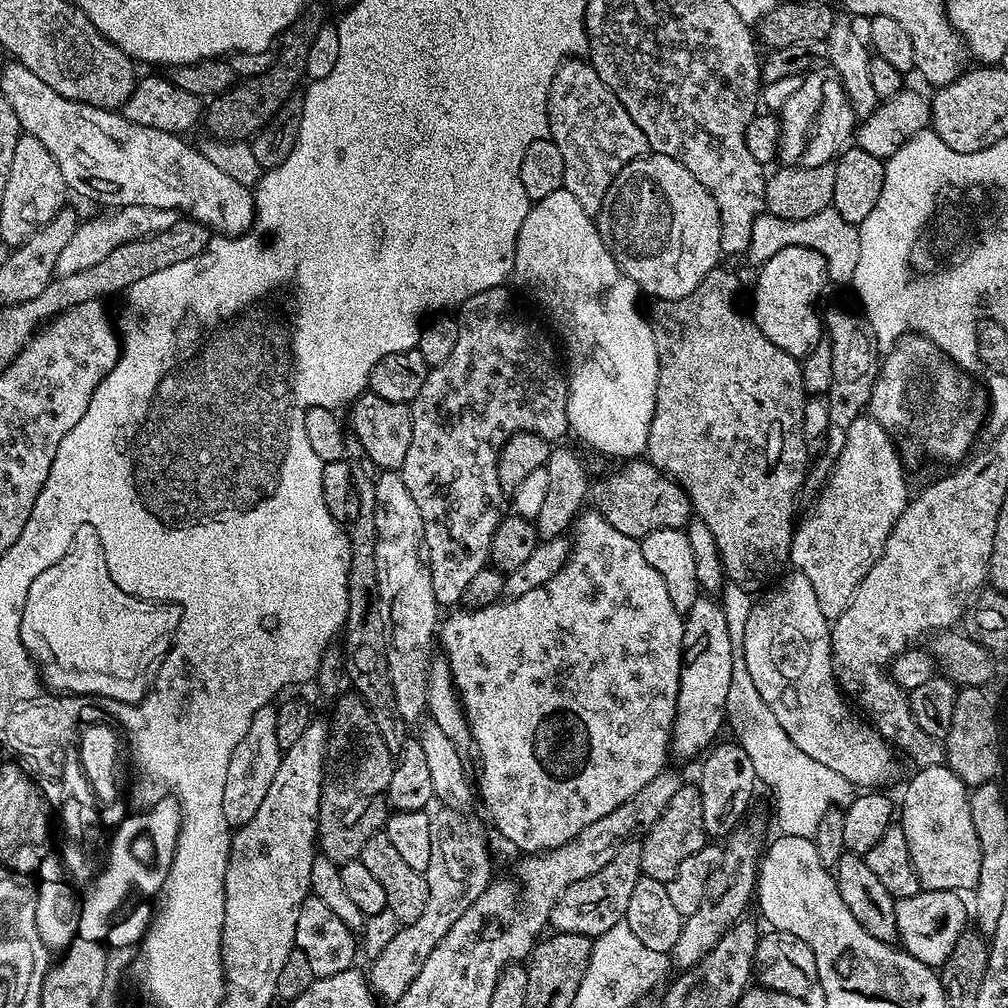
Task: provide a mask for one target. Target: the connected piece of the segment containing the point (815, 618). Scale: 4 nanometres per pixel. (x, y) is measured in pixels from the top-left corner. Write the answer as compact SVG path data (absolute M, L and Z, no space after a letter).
M795 570L789 573L789 576L781 575L774 586L759 597L761 600L757 604L755 601L748 609L748 617L742 624L742 651L746 654L746 670L750 670L750 675L754 677L754 686L758 689L758 694L762 694L762 702L766 702L770 710L774 710L778 726L782 726L782 730L790 734L790 742L794 742L794 746L798 746L802 754L810 754L810 758L815 758L817 762L822 762L822 766L842 774L849 785L856 787L857 784L860 790L884 786L880 784L886 783L896 772L897 753L867 720L850 707L832 669L830 621L824 617L822 610L818 610L818 598L814 594L814 586L810 586L810 578Z

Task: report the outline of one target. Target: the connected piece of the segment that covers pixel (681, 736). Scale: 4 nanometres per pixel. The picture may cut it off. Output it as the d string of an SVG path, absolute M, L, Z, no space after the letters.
M712 598L696 600L684 616L684 658L670 745L675 759L677 756L680 760L692 760L707 753L717 743L720 727L725 727L726 693L730 690L730 670L734 666L734 645L728 630L730 623L724 617L724 609Z

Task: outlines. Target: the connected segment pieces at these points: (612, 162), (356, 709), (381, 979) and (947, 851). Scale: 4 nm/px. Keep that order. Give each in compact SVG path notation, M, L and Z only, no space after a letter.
M569 58L558 66L554 74L554 82L550 82L550 94L548 95L548 134L551 140L558 146L564 163L564 189L582 205L582 210L589 214L600 211L602 202L606 198L606 190L610 182L630 162L639 160L642 156L649 155L650 149L646 142L646 134L634 126L634 118L626 114L622 102L610 91L598 78L598 74L592 69L591 63L584 58Z
M357 694L342 695L335 697L336 705L332 708L332 720L327 721L330 735L328 746L324 749L324 781L320 791L320 809L316 819L319 851L338 866L348 860L357 859L362 846L366 844L366 838L370 838L385 827L385 821L390 812L381 797L387 793L394 763L394 753L387 748L378 726L375 725L372 712L364 703L363 698Z
M440 806L437 809L437 812L433 811L429 818L430 862L423 872L428 883L426 907L422 909L422 915L414 923L398 928L386 948L371 961L372 969L367 969L366 972L373 993L381 1001L391 1002L402 998L402 994L406 994L406 986L410 986L410 982L414 982L414 978L418 978L418 970L422 970L422 962L426 962L426 958L430 958L430 950L434 950L434 946L438 946L438 942L442 942L442 938L446 938L450 926L454 926L454 922L458 922L458 918L462 918L462 914L466 914L468 907L476 901L478 894L482 894L482 890L486 890L486 886L494 876L492 856L488 853L488 844L484 841L484 832L480 829L479 822L464 816L468 814L455 808Z
M947 763L926 766L913 771L912 781L904 788L904 801L898 804L898 822L906 834L906 846L910 846L910 862L920 879L921 889L933 892L946 890L968 894L978 882L978 870L982 866L982 850L978 850L978 834L974 830L974 818L970 818L968 785L948 768Z

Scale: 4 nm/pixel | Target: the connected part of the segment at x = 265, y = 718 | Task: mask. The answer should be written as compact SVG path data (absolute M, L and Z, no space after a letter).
M260 708L252 716L250 730L246 730L242 742L234 746L230 754L230 766L226 766L226 786L222 786L222 814L228 825L239 826L254 818L258 806L262 806L262 798L266 798L266 790L270 790L270 782L274 782L274 770L278 770L281 755L276 708Z

